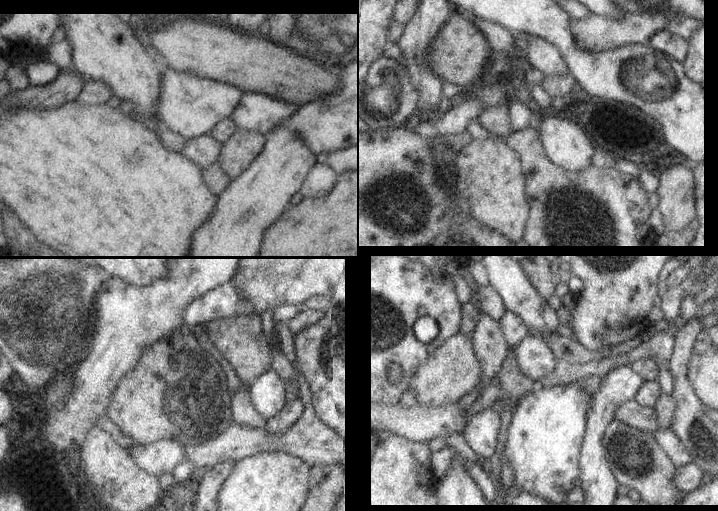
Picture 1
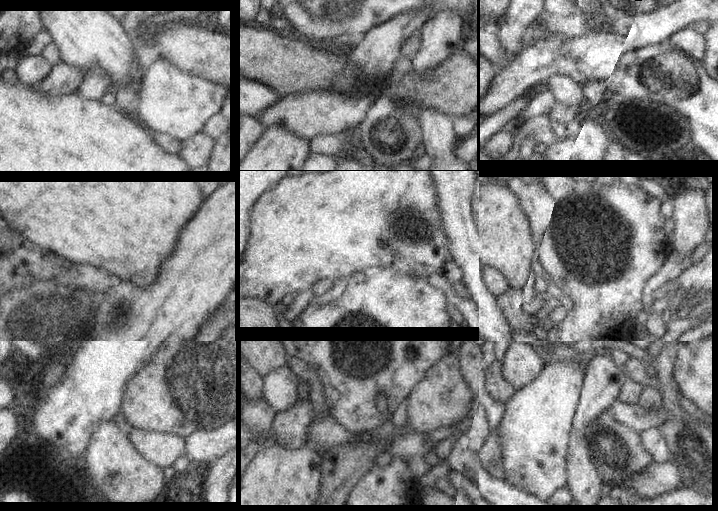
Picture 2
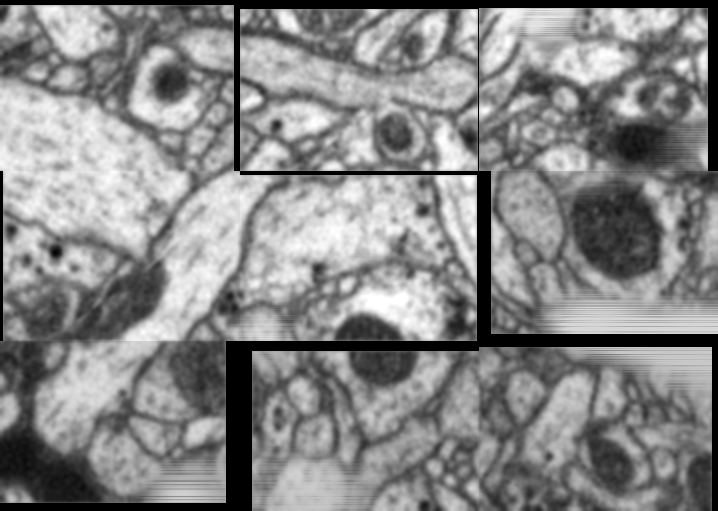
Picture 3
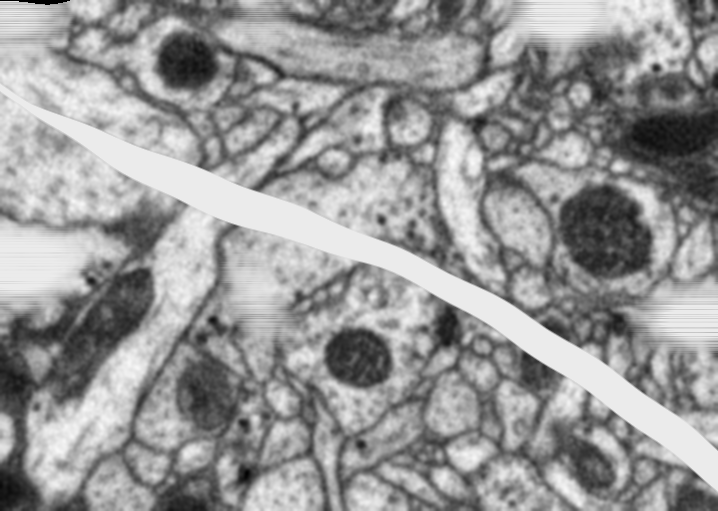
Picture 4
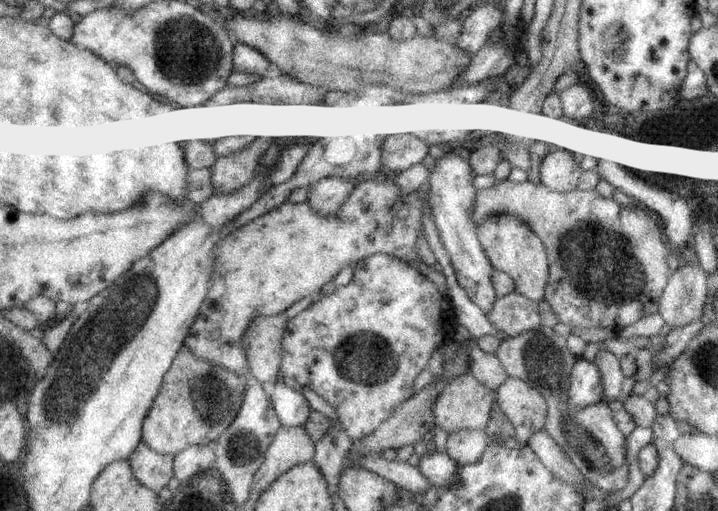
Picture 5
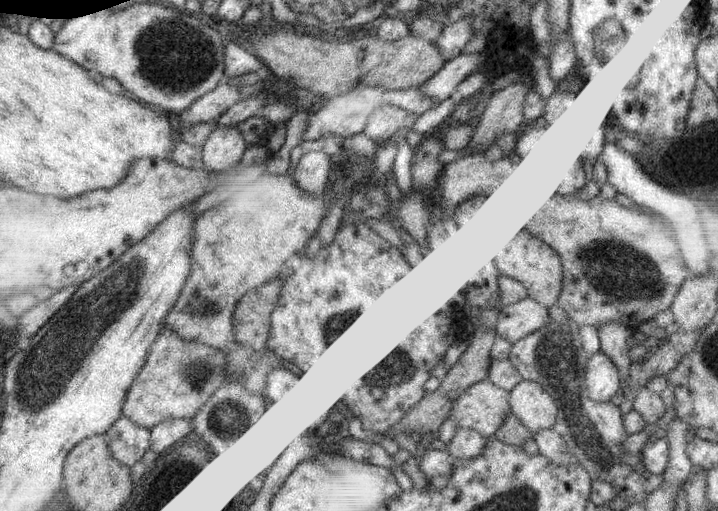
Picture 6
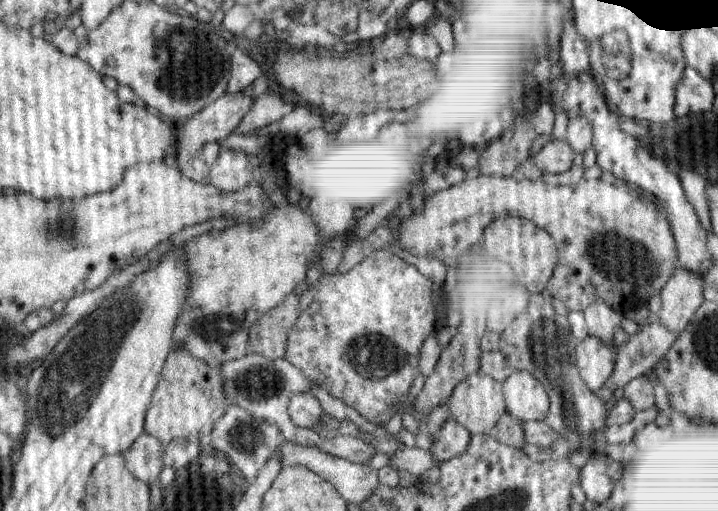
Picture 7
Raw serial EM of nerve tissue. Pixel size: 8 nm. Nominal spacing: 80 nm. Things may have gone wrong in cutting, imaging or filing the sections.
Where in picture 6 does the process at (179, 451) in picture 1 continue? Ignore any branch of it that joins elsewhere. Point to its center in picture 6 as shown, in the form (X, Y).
(127, 440)

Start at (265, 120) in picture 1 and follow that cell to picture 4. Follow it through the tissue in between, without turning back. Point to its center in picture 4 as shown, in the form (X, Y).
(251, 71)

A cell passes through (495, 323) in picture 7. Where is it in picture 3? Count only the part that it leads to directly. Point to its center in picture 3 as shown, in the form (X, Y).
(544, 278)

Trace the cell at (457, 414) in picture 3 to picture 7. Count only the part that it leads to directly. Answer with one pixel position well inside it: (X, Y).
(477, 402)

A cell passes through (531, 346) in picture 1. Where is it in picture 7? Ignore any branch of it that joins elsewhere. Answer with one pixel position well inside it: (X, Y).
(524, 397)

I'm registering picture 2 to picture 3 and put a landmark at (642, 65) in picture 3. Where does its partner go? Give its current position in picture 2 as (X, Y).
(650, 41)

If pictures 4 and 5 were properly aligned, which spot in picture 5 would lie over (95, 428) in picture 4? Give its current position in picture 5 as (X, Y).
(103, 426)

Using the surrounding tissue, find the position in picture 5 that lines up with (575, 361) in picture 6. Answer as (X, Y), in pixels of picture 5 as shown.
(563, 361)

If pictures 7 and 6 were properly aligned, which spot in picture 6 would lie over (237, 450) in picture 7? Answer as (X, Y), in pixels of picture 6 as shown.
(221, 433)

